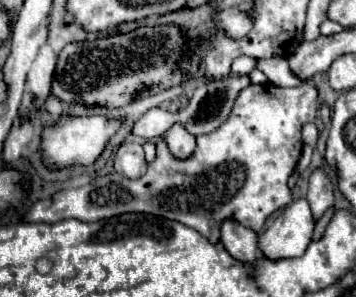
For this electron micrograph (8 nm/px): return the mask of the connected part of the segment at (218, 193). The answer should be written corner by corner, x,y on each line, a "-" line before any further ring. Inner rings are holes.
271,82
249,84
237,94
229,118
217,130
195,138
197,148
189,158
175,158
165,138
159,138
157,158
141,178
129,180
111,172
103,180
95,178
87,186
59,190
49,200
39,200
25,218
29,222
67,218
97,222
127,212
153,214
197,230
211,244
221,242
221,222
225,220
235,220
259,232
275,210
293,202
287,180
301,156
301,126
315,120
317,100
317,90
307,82
299,88
279,88

